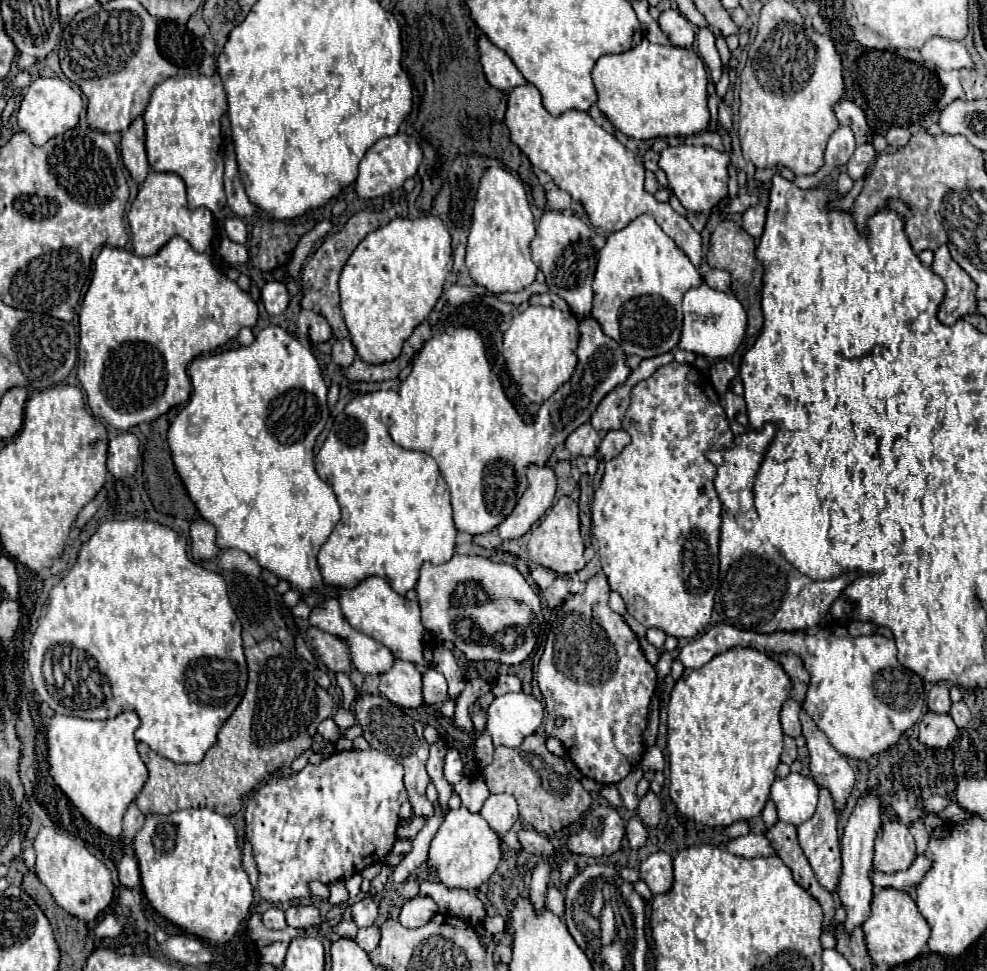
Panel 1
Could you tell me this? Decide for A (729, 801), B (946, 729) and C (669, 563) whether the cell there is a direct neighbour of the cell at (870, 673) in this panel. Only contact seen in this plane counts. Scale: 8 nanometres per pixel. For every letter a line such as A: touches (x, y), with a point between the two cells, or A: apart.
A: touches (725, 651)
B: touches (920, 718)
C: touches (701, 633)

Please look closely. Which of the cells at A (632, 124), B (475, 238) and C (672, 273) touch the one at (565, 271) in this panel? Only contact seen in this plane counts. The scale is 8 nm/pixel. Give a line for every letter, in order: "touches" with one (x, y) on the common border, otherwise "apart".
A: apart
B: touches (530, 250)
C: touches (592, 282)

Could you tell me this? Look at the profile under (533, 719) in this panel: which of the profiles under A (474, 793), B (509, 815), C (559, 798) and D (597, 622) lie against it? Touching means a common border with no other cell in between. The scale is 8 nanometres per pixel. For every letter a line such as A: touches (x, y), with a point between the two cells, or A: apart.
A: apart
B: apart
C: touches (519, 745)
D: touches (543, 712)

